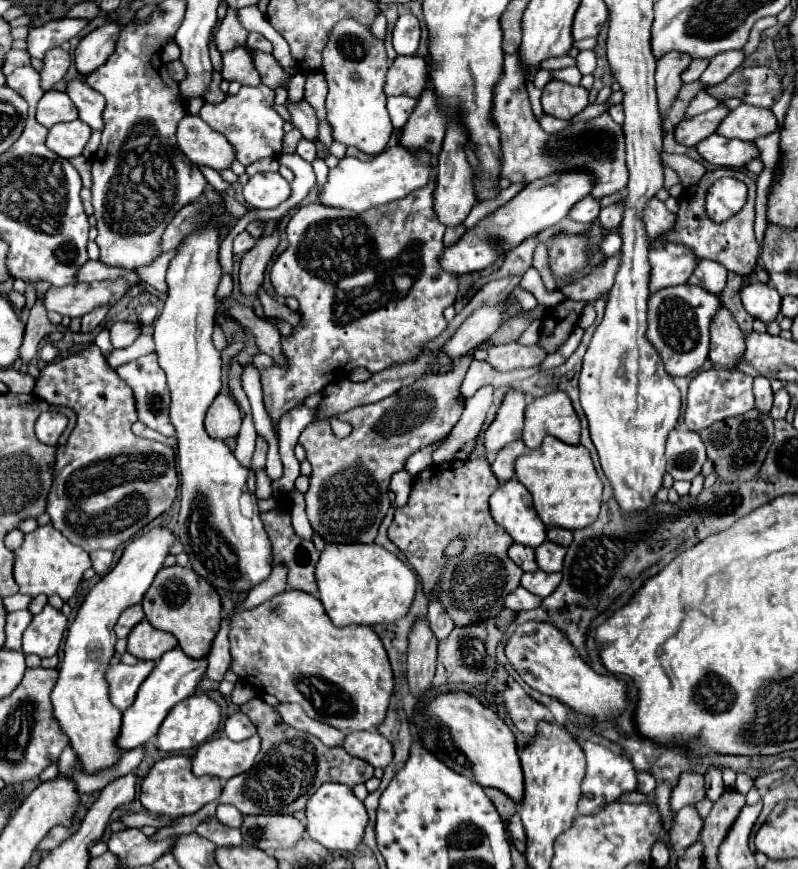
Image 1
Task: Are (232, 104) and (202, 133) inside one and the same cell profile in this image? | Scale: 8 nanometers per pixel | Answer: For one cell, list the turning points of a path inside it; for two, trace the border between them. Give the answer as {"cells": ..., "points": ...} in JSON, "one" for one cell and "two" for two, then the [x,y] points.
{"cells":"two","points":[[198,115],[207,125],[210,125],[215,131],[219,131],[221,135],[227,138],[227,141],[233,144],[236,158]]}

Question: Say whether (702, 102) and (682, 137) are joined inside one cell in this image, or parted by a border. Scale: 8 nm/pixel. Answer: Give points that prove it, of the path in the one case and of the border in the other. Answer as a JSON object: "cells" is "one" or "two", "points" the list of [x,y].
{"cells":"two","points":[[686,118],[690,119],[696,117],[697,115],[706,113],[707,111],[710,111],[711,109],[717,107],[717,105],[719,105],[720,102]]}

